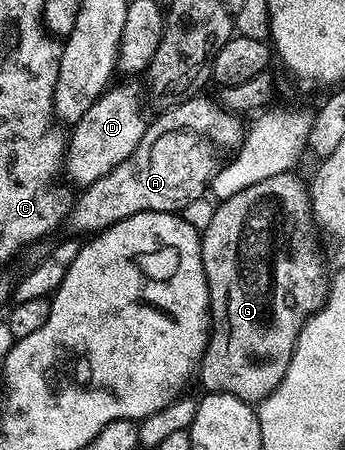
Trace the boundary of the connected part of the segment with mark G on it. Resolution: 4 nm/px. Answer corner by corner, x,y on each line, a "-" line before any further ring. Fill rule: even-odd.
293,173
267,177
267,181
259,181
255,185
243,189
235,195
218,202
213,208
211,225
200,232
201,256
203,257
203,269
207,277
207,289
209,290
209,317
211,320
211,330
209,332
209,343
205,347
205,352
199,364
199,379
205,386
204,390
209,393
220,393
222,395
234,395
250,405
263,400
277,388
279,381
291,371
291,353
297,344
297,338
306,320
318,311
326,296
327,273
321,268
319,260
313,256
313,251
307,244
301,243
301,235
297,230
301,227
301,222
307,219
309,211
309,192
304,182
300,183

